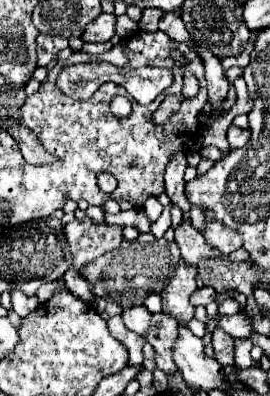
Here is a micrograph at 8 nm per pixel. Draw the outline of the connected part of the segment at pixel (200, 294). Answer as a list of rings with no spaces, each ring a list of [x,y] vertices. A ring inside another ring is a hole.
[[[203,286],[203,288],[197,288],[197,292],[193,294],[193,304],[195,306],[205,306],[205,304],[213,302],[213,298],[215,298],[215,292],[209,286]]]

